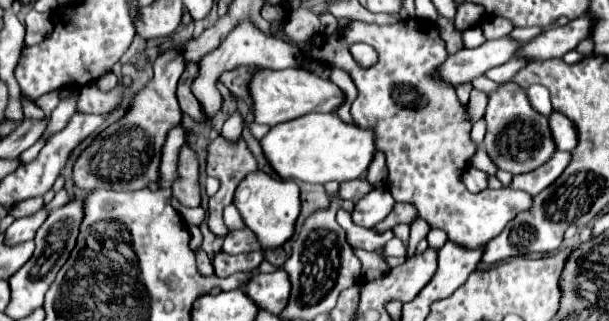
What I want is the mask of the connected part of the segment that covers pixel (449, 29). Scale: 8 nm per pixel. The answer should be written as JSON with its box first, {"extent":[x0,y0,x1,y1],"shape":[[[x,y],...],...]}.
{"extent":[435,16,465,54],"shape":[[[439,16],[435,24],[437,24],[439,32],[441,32],[441,38],[447,42],[447,52],[449,54],[465,48],[463,46],[463,30],[457,30],[455,24],[453,24],[453,20],[447,20],[447,18]]]}

